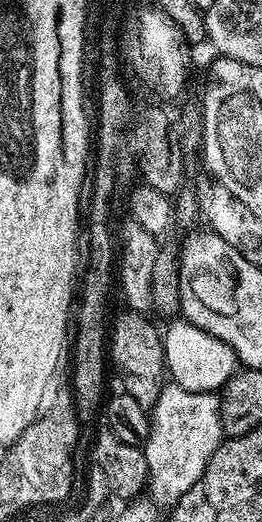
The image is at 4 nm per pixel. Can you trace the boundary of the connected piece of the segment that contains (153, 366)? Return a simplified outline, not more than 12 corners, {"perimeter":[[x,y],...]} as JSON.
{"perimeter":[[123,309],[109,327],[122,390],[154,407],[168,378],[160,328]]}

